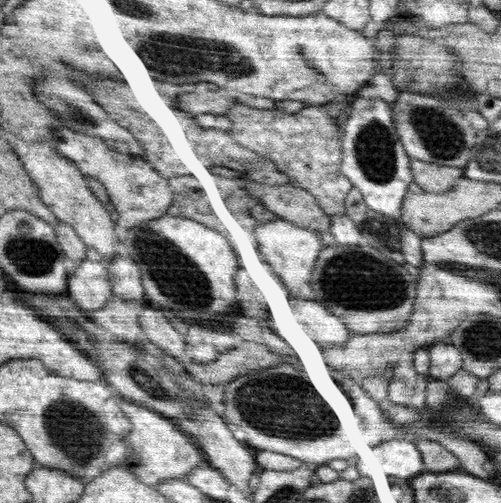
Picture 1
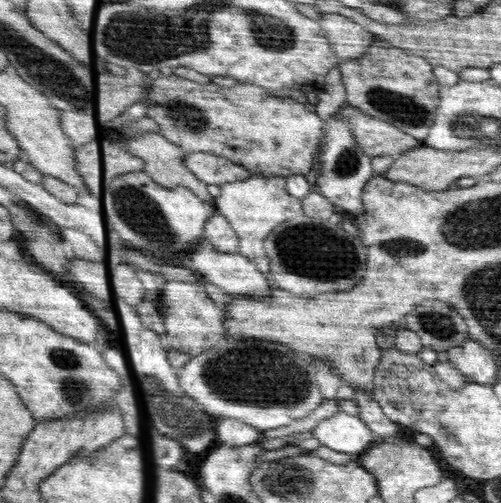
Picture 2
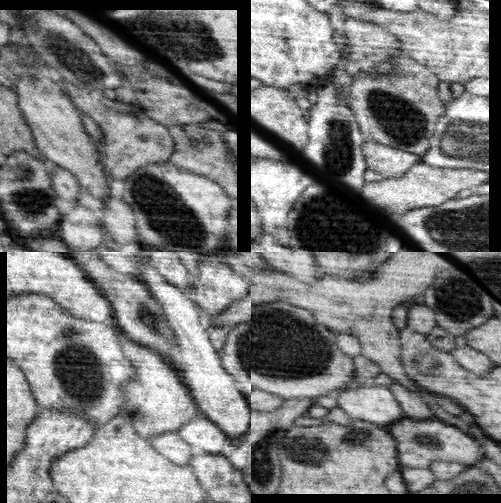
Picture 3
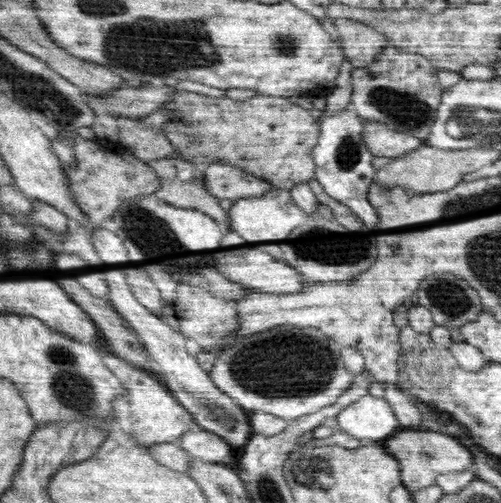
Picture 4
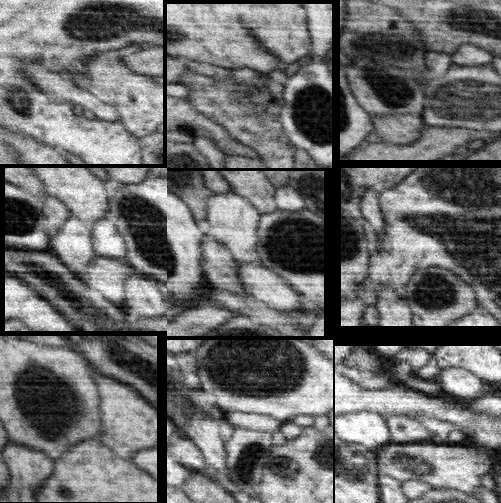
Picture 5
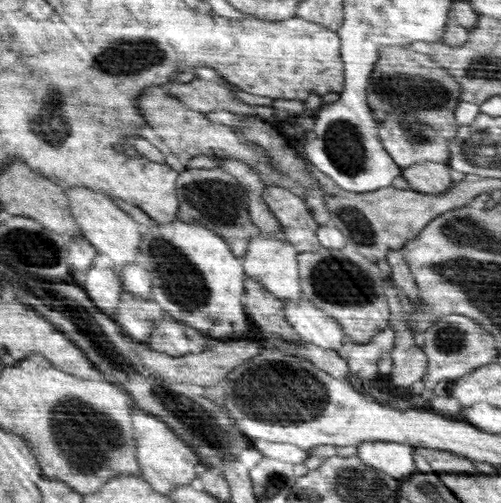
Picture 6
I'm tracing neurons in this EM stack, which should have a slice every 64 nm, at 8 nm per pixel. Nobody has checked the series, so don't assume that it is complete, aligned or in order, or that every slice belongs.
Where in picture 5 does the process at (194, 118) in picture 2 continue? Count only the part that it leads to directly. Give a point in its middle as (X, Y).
(247, 111)

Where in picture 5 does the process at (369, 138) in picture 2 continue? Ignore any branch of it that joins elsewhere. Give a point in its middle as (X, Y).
(397, 129)

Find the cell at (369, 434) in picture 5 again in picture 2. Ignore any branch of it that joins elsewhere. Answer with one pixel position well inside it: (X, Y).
(347, 433)

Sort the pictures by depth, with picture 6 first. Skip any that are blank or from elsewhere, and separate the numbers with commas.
6, 5, 1, 3, 4, 2

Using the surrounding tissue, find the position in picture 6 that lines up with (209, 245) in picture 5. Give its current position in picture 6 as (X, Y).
(244, 275)

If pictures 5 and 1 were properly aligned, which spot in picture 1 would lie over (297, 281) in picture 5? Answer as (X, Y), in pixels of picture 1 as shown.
(361, 319)

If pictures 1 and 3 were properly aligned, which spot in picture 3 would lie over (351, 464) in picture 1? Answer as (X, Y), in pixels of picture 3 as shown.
(341, 403)

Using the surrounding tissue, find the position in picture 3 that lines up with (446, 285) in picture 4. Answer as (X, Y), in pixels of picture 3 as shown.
(456, 286)

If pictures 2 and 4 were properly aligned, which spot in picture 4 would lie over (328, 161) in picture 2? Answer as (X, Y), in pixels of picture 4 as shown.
(328, 163)

